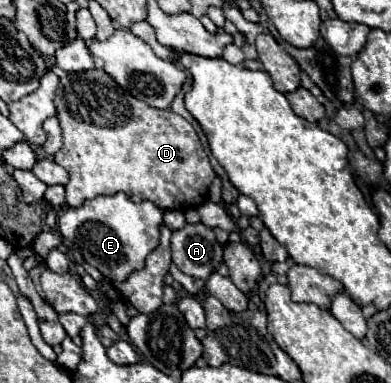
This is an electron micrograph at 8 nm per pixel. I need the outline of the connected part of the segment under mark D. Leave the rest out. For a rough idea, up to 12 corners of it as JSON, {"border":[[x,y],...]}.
{"border":[[103,68],[61,78],[69,206],[125,192],[207,200],[215,172],[183,116]]}

